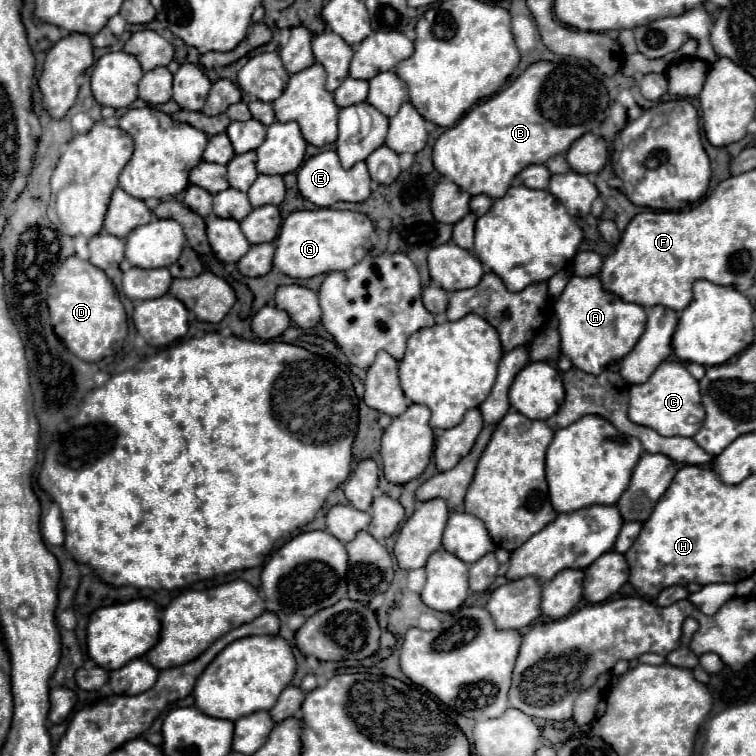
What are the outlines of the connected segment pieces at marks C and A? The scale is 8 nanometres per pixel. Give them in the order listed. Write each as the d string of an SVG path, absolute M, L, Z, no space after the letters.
M665 360L643 384L633 384L629 390L629 420L653 428L661 436L695 436L705 420L699 382L687 372L685 364Z
M597 274L585 278L573 276L563 294L555 300L555 314L559 318L561 354L579 370L595 376L631 352L643 334L647 320L643 306L625 302L617 294L605 290Z

